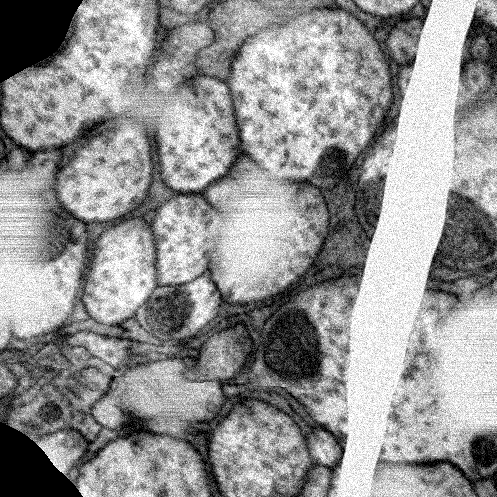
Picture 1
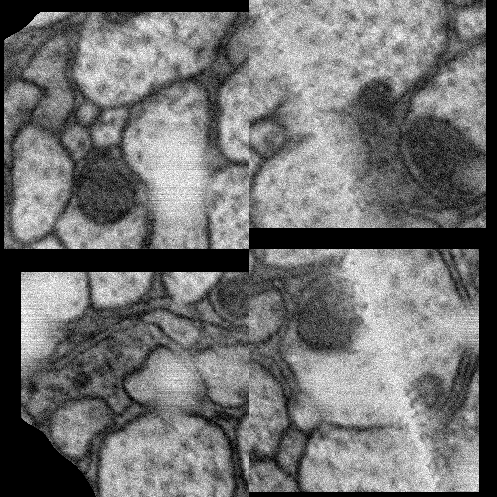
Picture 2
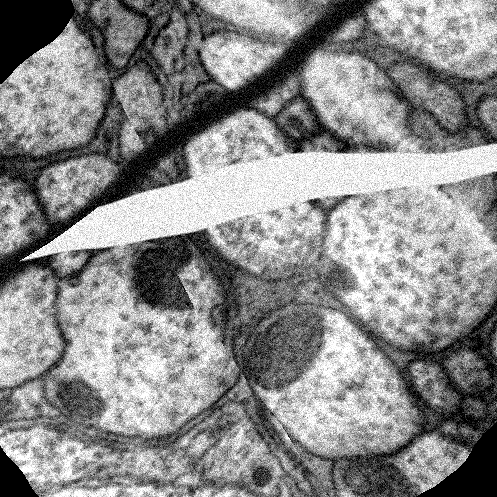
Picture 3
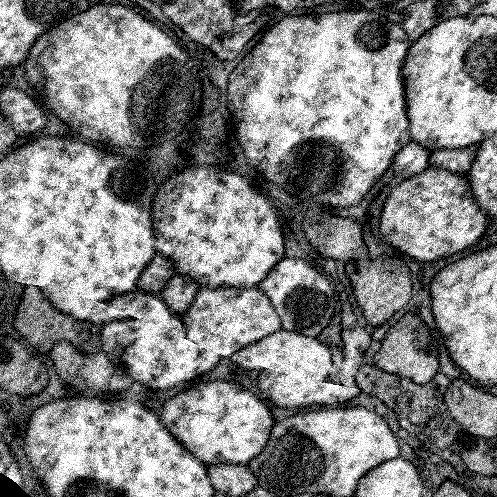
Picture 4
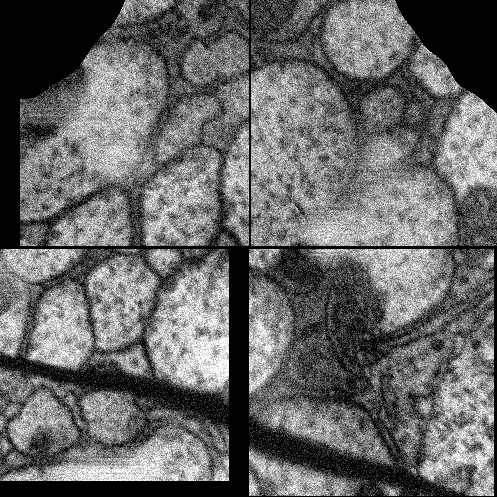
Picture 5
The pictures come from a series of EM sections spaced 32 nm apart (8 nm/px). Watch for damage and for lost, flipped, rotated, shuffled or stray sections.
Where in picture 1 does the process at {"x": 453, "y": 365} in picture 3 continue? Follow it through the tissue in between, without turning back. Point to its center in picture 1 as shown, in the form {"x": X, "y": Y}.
{"x": 410, "y": 41}

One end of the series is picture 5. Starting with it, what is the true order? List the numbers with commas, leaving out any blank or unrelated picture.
5, 4, 1, 2, 3

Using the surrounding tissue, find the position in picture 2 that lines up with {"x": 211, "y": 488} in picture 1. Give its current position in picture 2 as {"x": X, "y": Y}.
{"x": 236, "y": 476}

